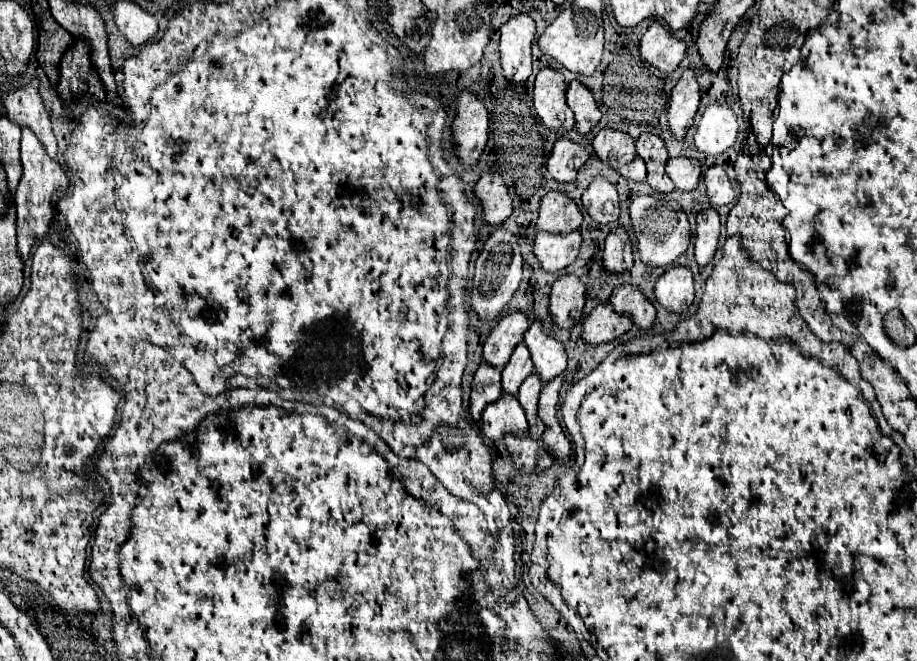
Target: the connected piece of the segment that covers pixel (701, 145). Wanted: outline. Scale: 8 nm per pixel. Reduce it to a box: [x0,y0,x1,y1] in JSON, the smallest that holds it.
[694,102,738,156]

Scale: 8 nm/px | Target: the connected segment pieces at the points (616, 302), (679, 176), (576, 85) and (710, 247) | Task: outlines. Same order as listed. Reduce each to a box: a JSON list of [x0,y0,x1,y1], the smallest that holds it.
[[610,284,656,328],[666,156,702,192],[566,80,602,134],[694,208,720,266]]

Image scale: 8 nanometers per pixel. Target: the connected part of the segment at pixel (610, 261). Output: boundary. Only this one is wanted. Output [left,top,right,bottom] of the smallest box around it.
[604,226,632,272]

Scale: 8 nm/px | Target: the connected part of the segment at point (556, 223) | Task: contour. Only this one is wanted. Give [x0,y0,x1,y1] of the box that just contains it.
[536,190,582,234]

